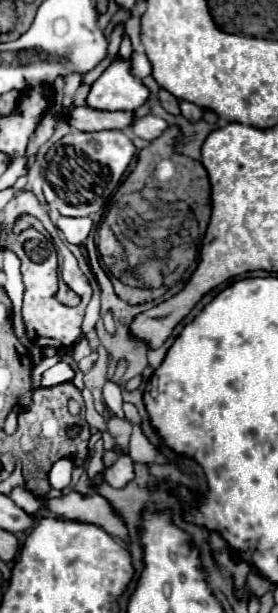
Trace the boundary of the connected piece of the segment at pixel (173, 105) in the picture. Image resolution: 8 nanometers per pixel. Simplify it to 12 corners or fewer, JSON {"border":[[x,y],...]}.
{"border":[[159,90],[159,102],[171,114],[179,114],[179,100]]}

